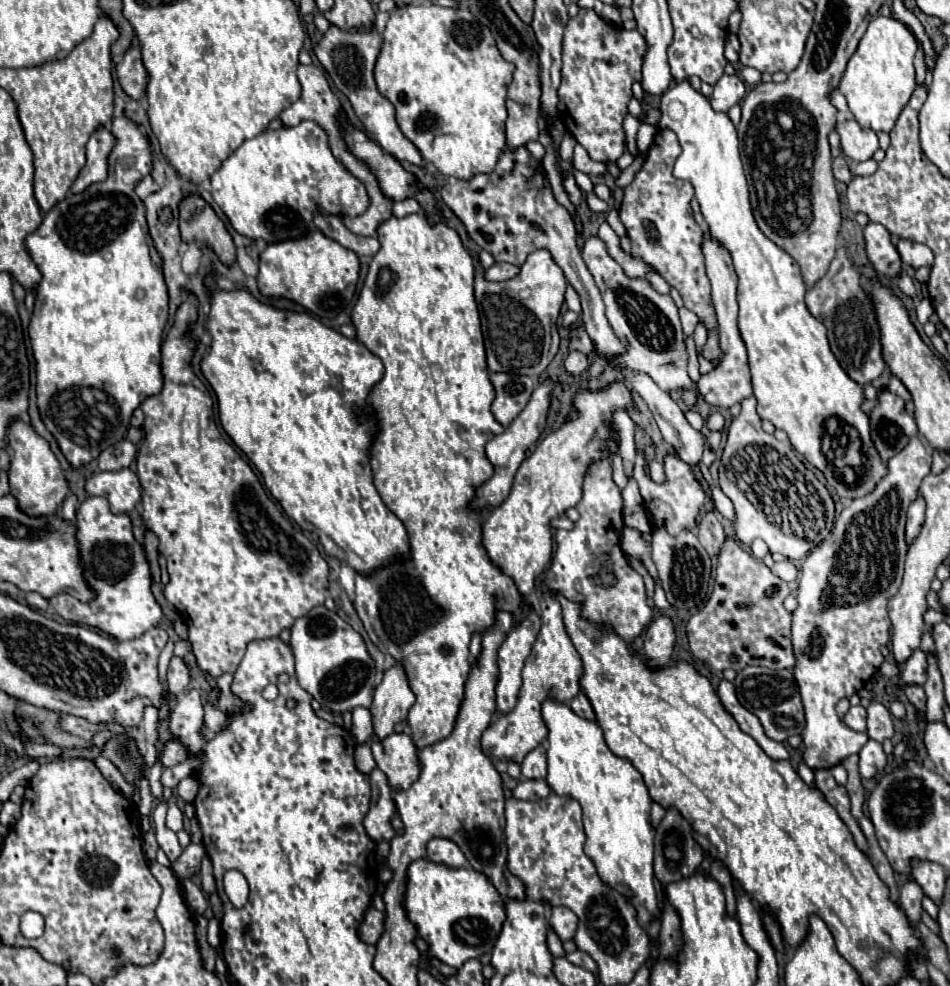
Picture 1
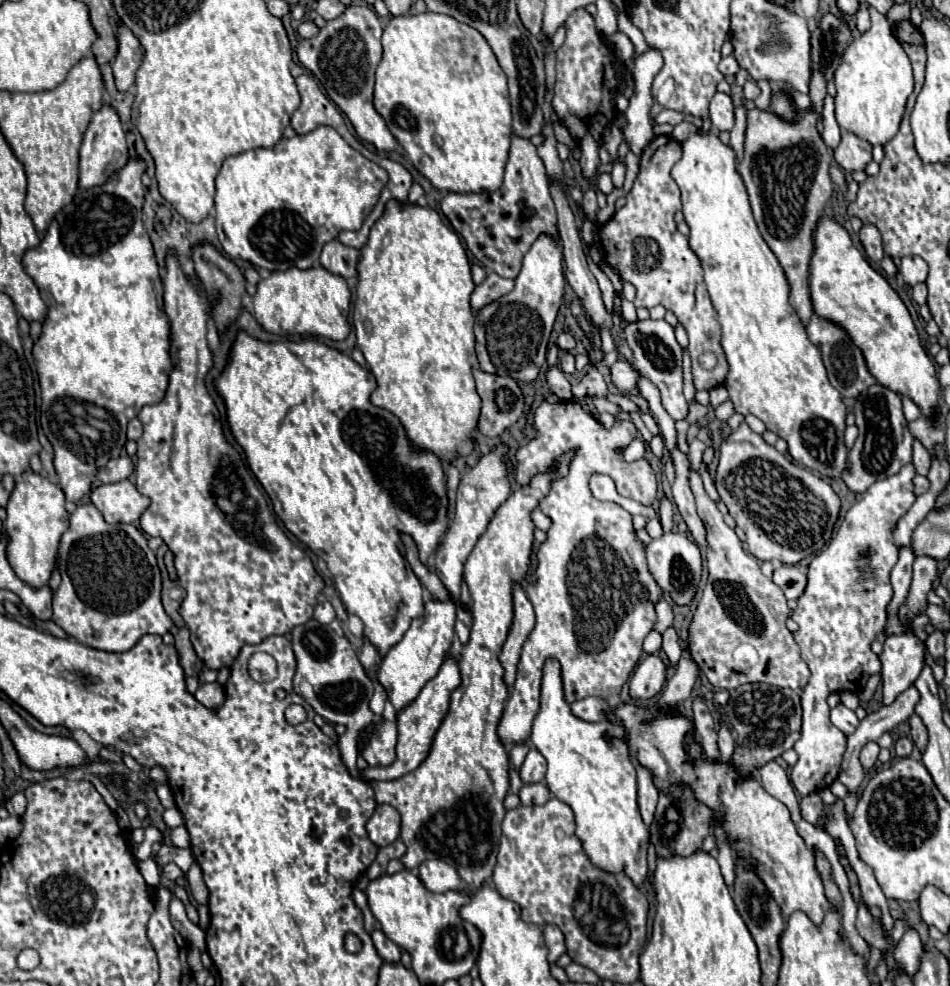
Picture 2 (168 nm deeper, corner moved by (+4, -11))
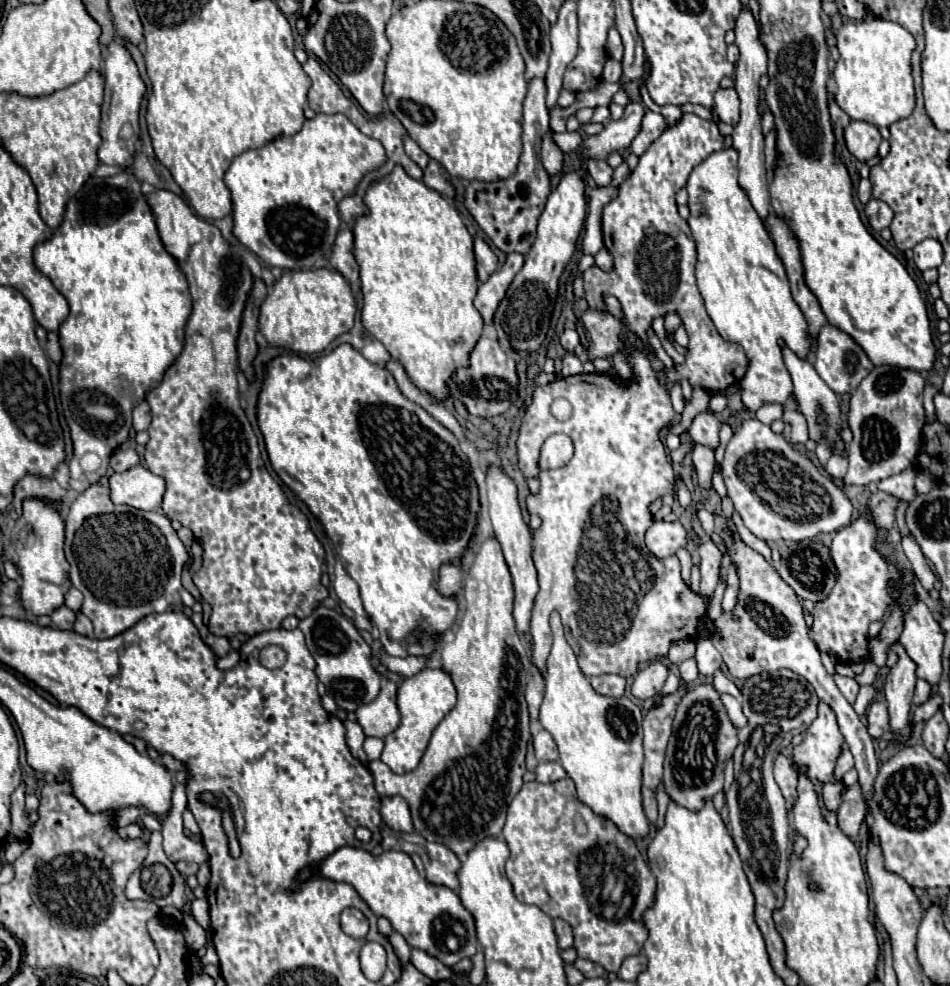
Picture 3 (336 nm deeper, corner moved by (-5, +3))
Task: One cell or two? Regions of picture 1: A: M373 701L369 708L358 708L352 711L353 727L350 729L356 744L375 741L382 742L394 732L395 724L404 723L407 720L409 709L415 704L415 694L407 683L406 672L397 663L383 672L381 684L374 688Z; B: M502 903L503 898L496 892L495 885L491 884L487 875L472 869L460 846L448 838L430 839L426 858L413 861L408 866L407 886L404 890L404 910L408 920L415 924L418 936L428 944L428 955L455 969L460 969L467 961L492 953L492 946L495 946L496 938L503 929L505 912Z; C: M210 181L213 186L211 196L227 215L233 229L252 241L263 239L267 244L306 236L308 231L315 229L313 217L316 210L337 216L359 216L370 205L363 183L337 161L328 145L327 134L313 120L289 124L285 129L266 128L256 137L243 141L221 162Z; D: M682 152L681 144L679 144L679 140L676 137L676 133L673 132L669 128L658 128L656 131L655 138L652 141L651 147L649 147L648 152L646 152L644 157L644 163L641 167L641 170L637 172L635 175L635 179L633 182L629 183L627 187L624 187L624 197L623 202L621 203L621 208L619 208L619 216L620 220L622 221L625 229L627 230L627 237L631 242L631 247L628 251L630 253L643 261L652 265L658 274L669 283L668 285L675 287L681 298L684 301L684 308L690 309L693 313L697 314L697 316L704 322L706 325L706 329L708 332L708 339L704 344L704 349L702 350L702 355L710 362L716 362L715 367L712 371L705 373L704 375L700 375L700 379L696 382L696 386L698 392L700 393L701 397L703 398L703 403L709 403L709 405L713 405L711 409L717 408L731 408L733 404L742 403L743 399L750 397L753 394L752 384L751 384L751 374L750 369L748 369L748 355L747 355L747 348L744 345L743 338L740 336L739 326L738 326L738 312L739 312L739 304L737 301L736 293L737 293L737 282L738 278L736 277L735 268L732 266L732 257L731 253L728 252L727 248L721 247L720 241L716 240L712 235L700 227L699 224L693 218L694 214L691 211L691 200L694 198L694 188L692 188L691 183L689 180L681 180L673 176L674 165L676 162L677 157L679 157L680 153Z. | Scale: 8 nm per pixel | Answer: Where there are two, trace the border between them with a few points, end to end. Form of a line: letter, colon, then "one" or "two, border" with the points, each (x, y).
A: two, border (368, 708), (371, 723), (373, 738)
B: two, border (426, 858), (453, 867), (469, 865)
C: one
D: two, border (705, 230), (700, 250), (717, 324), (721, 356), (716, 362)

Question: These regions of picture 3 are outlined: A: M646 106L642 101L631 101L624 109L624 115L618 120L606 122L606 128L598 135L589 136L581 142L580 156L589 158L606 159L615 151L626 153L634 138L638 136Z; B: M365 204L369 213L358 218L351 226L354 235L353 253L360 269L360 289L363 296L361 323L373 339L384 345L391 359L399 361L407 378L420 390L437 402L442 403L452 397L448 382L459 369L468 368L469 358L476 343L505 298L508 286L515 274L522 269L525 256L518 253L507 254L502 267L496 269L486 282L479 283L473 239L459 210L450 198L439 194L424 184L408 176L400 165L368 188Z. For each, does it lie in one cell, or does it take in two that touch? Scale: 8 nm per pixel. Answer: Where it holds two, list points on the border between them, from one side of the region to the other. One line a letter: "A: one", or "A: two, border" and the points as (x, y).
A: one
B: two, border (479, 283), (472, 302), (481, 315), (484, 324)

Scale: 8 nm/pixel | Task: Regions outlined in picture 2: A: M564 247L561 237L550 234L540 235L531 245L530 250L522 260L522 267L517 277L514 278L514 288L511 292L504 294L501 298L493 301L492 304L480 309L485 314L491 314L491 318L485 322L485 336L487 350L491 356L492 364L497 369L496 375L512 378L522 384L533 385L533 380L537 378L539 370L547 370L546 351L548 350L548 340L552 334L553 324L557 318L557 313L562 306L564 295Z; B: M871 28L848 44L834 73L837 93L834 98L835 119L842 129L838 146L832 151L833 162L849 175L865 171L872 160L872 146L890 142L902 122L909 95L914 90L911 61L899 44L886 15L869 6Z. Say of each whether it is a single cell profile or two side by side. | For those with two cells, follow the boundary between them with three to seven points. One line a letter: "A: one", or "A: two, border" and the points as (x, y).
A: one
B: two, border (843, 130), (851, 131), (872, 145)

